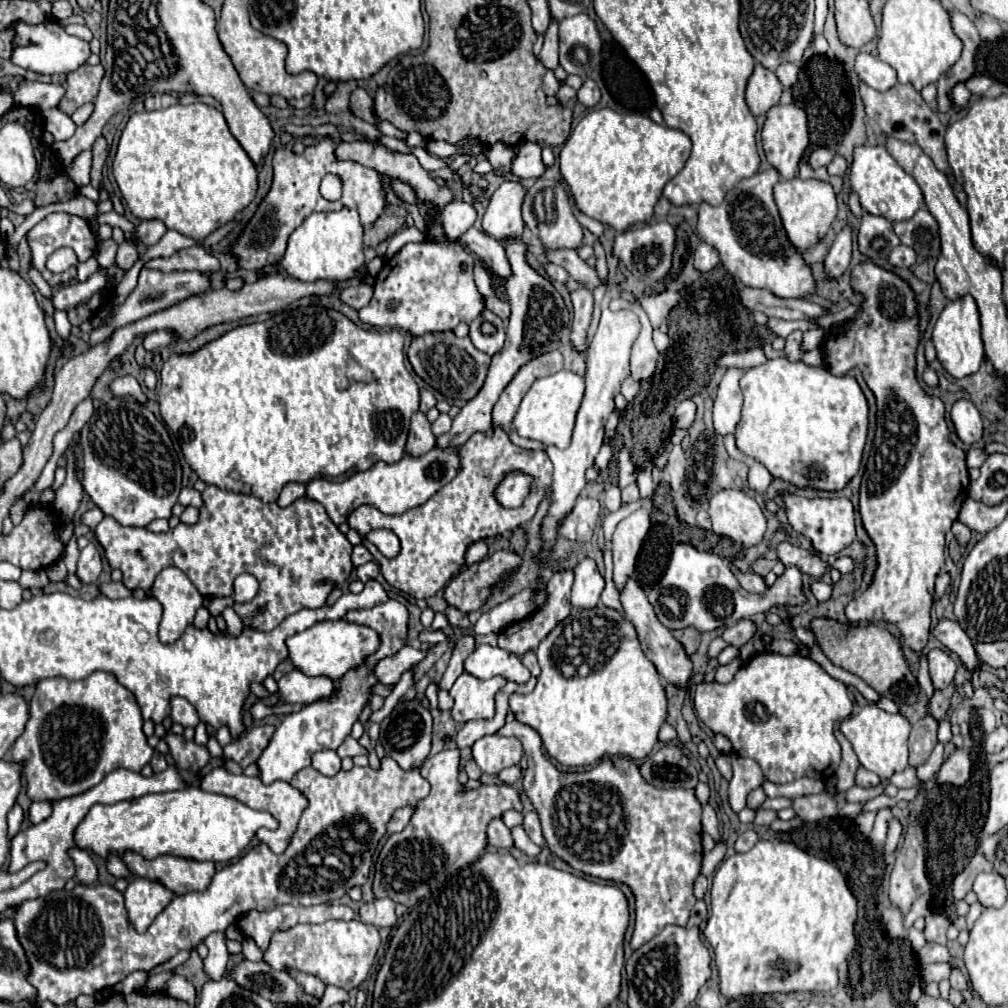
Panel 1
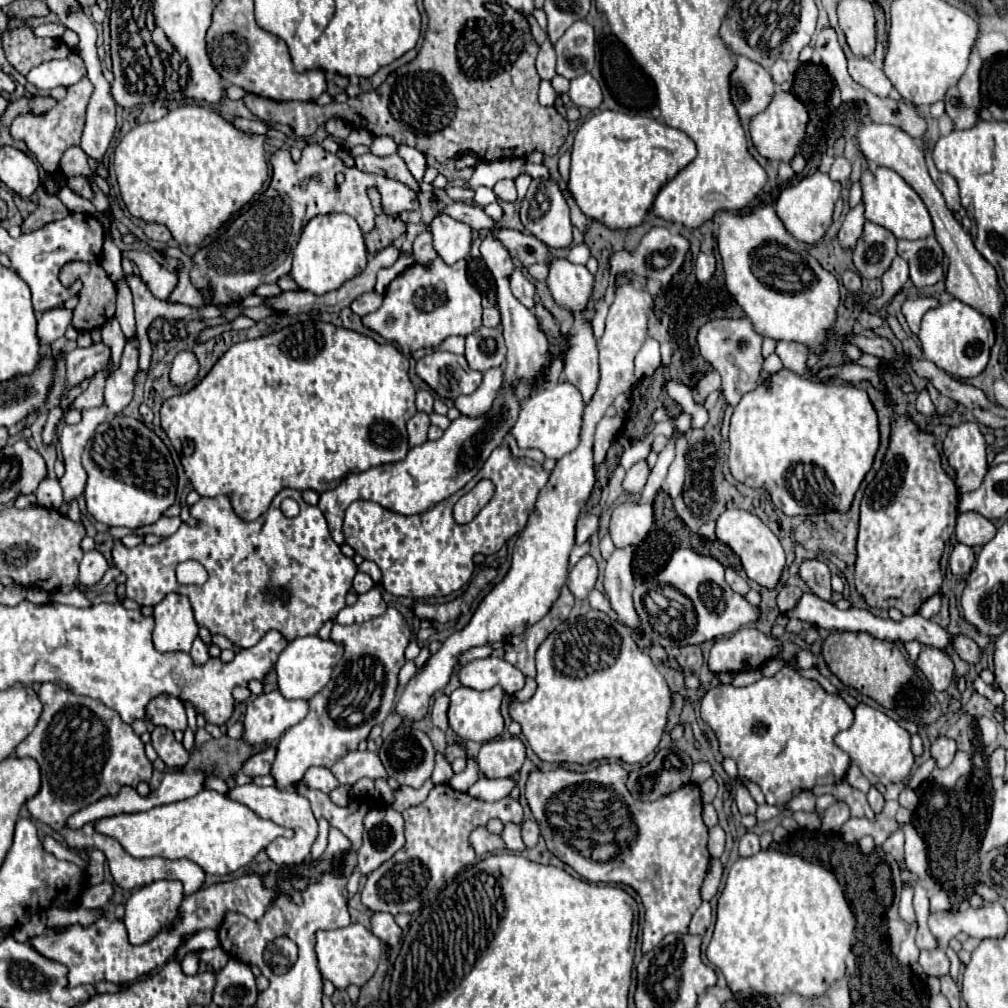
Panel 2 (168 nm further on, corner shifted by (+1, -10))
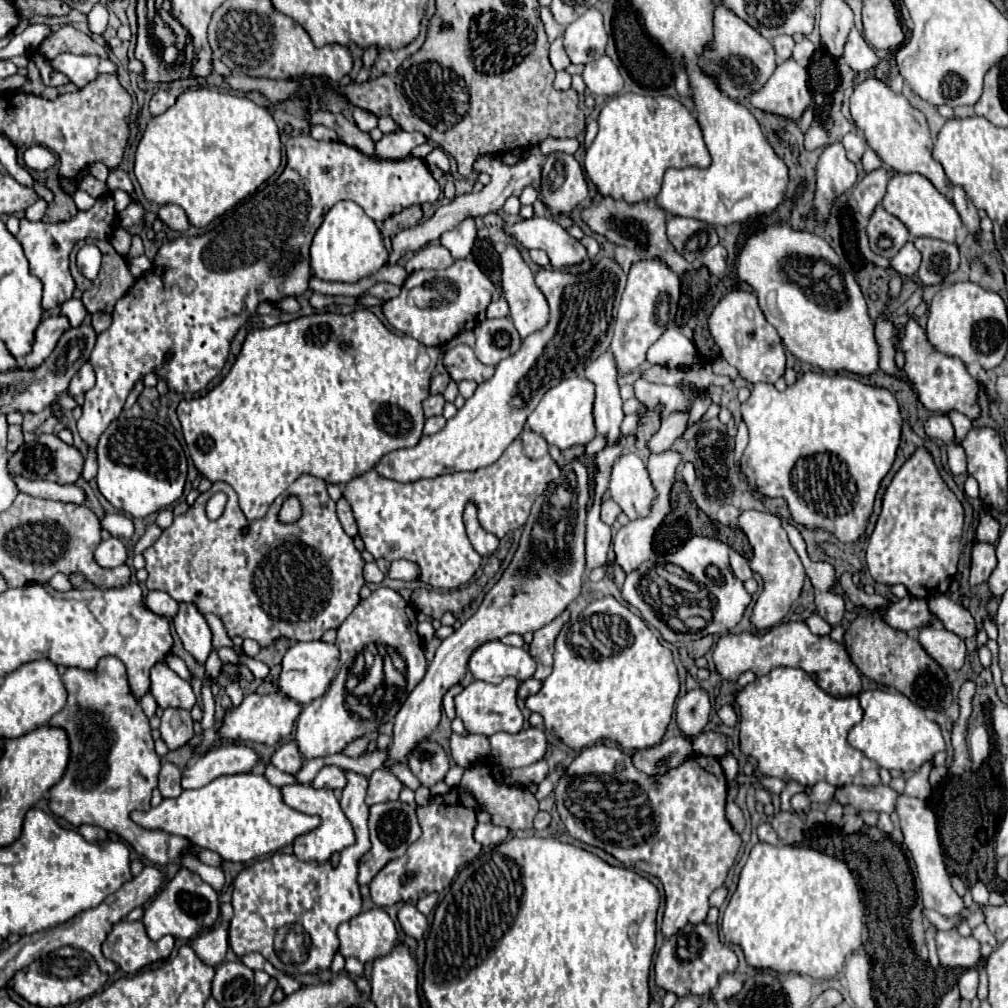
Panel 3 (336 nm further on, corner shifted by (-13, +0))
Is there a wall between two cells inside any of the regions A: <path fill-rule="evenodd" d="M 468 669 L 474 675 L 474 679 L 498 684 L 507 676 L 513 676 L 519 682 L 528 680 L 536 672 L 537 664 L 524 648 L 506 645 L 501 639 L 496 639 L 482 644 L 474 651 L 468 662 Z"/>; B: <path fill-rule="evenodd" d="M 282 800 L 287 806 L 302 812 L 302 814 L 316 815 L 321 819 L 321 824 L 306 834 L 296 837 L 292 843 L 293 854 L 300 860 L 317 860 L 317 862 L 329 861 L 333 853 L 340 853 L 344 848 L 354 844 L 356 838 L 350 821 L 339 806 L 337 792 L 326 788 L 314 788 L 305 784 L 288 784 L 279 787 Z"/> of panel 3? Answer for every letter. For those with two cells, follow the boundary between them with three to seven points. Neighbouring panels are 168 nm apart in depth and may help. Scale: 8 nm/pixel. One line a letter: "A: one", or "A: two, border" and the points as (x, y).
A: one
B: one

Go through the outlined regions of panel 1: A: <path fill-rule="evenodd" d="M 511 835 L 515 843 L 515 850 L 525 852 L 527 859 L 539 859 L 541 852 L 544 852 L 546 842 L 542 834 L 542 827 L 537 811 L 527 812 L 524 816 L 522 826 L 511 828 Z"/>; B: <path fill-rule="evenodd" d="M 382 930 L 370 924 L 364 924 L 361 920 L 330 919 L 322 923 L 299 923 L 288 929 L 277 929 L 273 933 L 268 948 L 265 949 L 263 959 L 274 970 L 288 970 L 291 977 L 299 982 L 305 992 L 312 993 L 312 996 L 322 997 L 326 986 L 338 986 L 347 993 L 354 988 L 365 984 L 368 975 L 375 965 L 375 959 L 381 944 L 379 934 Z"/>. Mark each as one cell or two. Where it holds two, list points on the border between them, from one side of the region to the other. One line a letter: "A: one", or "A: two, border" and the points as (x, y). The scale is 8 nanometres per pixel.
A: two, border (522, 826), (525, 834), (544, 848)
B: two, border (287, 969), (290, 968), (314, 975), (325, 986)

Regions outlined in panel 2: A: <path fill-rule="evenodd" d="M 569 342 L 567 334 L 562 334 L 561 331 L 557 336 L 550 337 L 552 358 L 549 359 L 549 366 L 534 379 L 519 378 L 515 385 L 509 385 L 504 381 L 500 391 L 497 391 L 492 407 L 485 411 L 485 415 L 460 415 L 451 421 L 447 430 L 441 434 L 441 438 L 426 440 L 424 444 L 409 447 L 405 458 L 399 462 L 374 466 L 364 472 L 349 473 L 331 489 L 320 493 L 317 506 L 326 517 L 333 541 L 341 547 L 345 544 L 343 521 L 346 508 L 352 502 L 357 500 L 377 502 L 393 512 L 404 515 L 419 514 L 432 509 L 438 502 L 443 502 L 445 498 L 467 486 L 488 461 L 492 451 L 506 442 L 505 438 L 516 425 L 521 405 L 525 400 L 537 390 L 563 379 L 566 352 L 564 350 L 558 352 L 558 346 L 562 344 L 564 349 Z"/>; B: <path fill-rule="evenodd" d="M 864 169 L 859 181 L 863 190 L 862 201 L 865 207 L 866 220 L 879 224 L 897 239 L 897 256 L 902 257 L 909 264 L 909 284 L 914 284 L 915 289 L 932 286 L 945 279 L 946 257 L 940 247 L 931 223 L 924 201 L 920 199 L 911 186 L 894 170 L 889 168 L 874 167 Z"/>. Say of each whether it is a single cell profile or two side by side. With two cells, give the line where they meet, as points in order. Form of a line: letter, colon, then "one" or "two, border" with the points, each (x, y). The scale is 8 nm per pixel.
A: one
B: two, border (932, 235), (930, 234), (919, 239), (897, 239)

